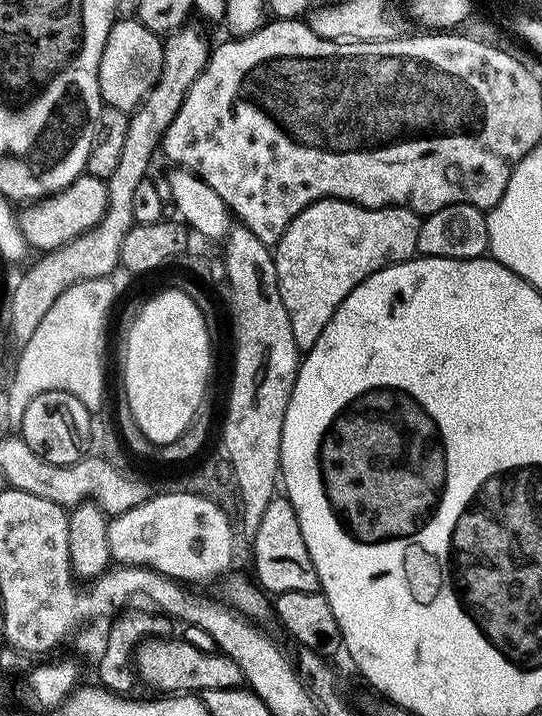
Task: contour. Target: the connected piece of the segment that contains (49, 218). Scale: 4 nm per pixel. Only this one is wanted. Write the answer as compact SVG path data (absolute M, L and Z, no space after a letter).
M87 174L79 176L66 191L59 196L50 196L25 207L19 213L19 226L26 242L32 250L40 254L56 252L73 244L79 236L94 231L108 213L108 186L105 181Z

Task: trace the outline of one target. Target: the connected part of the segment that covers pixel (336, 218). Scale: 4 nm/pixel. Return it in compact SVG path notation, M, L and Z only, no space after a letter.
M320 200L317 204L311 204L290 225L284 237L275 245L274 255L276 257L278 286L282 294L282 302L286 306L286 314L290 314L290 326L294 326L294 342L298 342L301 353L312 352L314 346L318 346L318 338L322 338L322 334L326 334L326 326L330 326L334 314L338 314L342 302L346 302L346 298L350 298L350 294L354 294L354 290L358 290L358 286L362 286L362 282L366 282L366 278L370 278L395 264L405 264L406 261L413 259L417 255L418 234L420 233L421 223L421 217L411 212L409 208L363 208L357 204L350 203L348 200Z

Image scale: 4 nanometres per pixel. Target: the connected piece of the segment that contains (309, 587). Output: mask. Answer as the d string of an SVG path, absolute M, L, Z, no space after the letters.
M277 498L270 502L270 506L266 510L266 514L262 514L262 522L254 530L254 536L256 536L256 576L257 576L257 577L255 576L255 579L258 581L259 587L263 589L265 593L273 594L272 592L276 592L275 595L277 597L282 597L285 596L286 594L290 594L291 592L321 591L320 579L318 578L318 574L316 573L316 567L314 566L314 562L310 558L310 550L306 550L306 538L302 538L302 526L298 522L298 514L294 510L294 506L286 498Z

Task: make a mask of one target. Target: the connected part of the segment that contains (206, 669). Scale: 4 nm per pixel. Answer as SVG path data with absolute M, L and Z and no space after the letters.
M152 638L140 645L138 649L138 666L140 672L164 694L204 694L216 692L223 694L241 683L242 673L230 656L203 652L190 646L183 639Z

